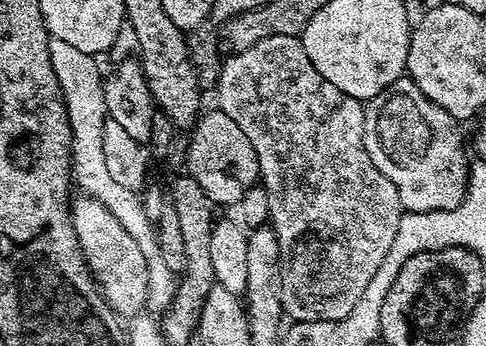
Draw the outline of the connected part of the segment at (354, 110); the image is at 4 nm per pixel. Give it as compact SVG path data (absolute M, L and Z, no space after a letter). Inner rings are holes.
M276 37L266 38L266 46L257 46L258 50L246 50L246 58L238 56L238 66L250 66L250 62L266 62L266 66L258 66L258 74L274 74L274 78L266 78L266 90L258 94L262 98L262 106L258 106L258 122L254 126L262 126L262 138L270 142L266 146L266 154L262 154L262 162L258 166L274 166L278 174L286 174L282 178L282 186L269 186L266 189L268 196L268 208L270 209L269 225L274 231L278 241L278 271L280 272L280 296L282 297L282 309L287 315L291 314L294 322L339 322L356 308L356 300L368 288L368 280L376 276L376 268L384 264L384 256L388 256L388 248L392 248L392 240L396 240L396 228L400 224L402 215L402 201L396 192L396 184L392 180L385 178L372 164L372 160L366 151L364 144L364 116L366 115L363 103L357 98L350 98L342 94L316 68L310 60L308 54L304 52L301 41L297 37Z

